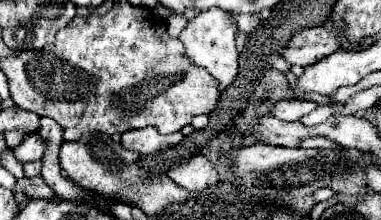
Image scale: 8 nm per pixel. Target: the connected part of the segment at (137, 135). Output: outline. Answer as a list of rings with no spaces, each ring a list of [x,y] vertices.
[[[142,127],[142,129],[130,129],[126,133],[122,133],[122,145],[130,151],[136,151],[140,155],[150,155],[156,151],[164,151],[172,145],[178,145],[184,139],[184,135],[180,131],[170,133],[170,135],[162,135],[152,127]]]

